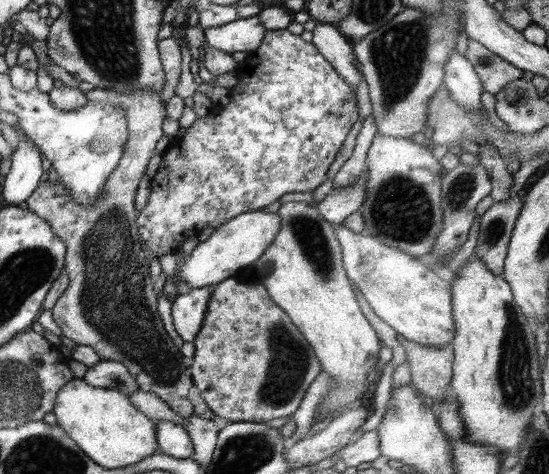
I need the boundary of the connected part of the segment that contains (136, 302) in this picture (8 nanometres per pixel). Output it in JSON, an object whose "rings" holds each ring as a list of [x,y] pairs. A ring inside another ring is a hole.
{"rings":[[[93,88],[84,94],[84,101],[87,103],[106,103],[108,105],[119,105],[123,109],[123,116],[126,118],[126,128],[127,128],[127,138],[123,143],[123,152],[116,164],[116,167],[108,174],[106,181],[104,182],[103,188],[97,197],[97,202],[94,202],[90,205],[80,205],[73,201],[72,196],[69,196],[69,191],[65,190],[65,187],[61,184],[60,180],[55,180],[54,182],[48,182],[45,180],[44,182],[40,182],[36,189],[32,192],[32,195],[26,199],[23,204],[23,207],[36,214],[40,219],[43,219],[52,230],[52,233],[60,238],[60,241],[65,245],[65,254],[63,257],[63,271],[67,273],[69,282],[66,286],[66,289],[59,295],[57,302],[52,306],[52,309],[49,309],[51,312],[52,320],[54,324],[60,329],[61,335],[68,338],[70,341],[74,342],[76,345],[84,345],[92,348],[96,354],[98,354],[98,360],[100,361],[114,361],[120,362],[124,365],[124,368],[128,371],[128,373],[132,374],[134,377],[134,382],[138,385],[138,390],[142,392],[149,392],[153,395],[156,395],[168,408],[170,408],[176,415],[183,417],[183,419],[189,419],[191,415],[195,413],[192,405],[190,405],[190,401],[188,401],[188,390],[192,387],[192,381],[189,378],[188,367],[185,367],[182,363],[182,355],[180,355],[180,351],[176,348],[168,335],[165,333],[163,329],[162,322],[160,317],[158,317],[157,312],[157,303],[156,298],[157,295],[154,294],[154,289],[152,288],[153,280],[150,278],[150,274],[148,274],[149,263],[151,257],[149,253],[143,247],[143,241],[141,239],[141,235],[139,234],[137,225],[136,225],[136,216],[137,211],[134,208],[134,195],[136,195],[136,185],[140,183],[140,179],[144,177],[144,171],[146,169],[146,165],[148,165],[148,161],[150,161],[150,156],[154,153],[154,145],[156,145],[156,141],[162,137],[161,125],[163,123],[163,119],[165,116],[165,108],[160,104],[159,93],[155,93],[155,91],[148,91],[147,89],[143,89],[142,91],[135,91],[134,93],[125,93],[122,95],[121,93],[116,93],[113,89],[98,89]]]}

